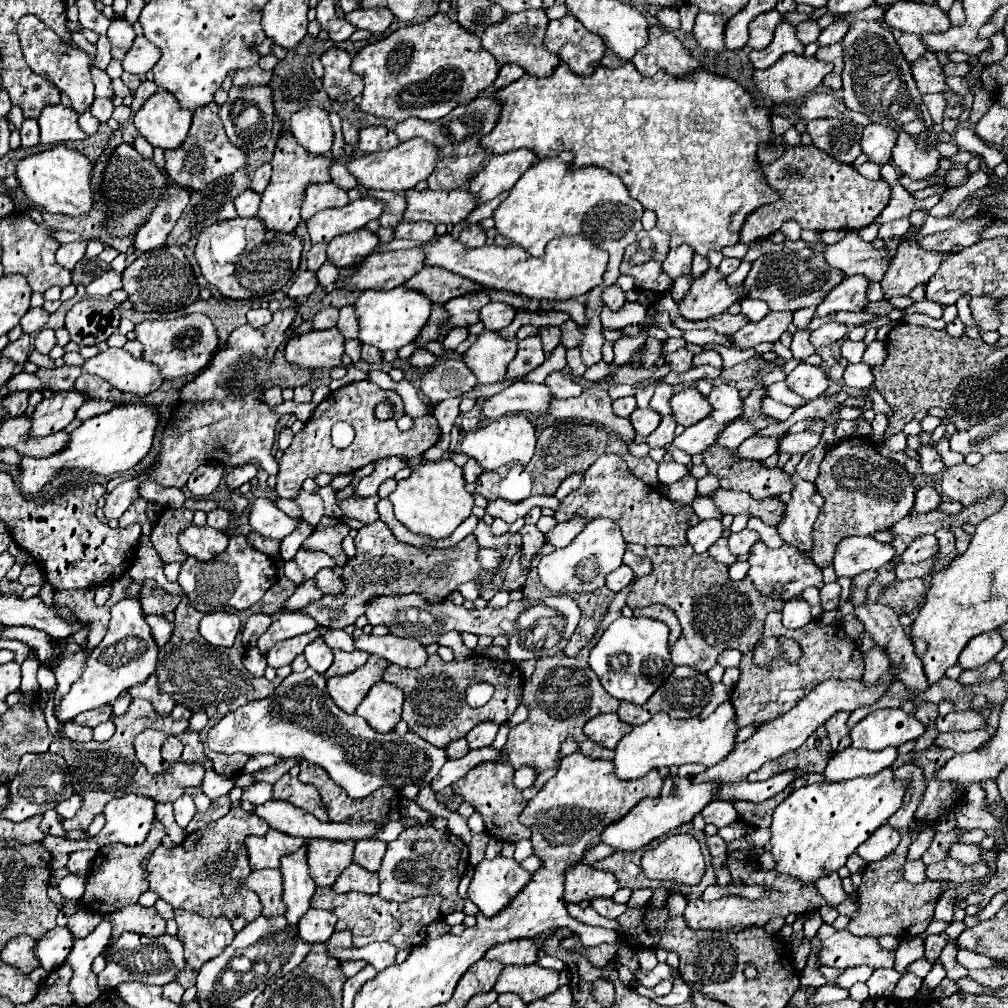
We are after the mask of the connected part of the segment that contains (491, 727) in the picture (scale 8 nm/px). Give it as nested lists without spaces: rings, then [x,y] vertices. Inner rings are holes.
[[[482,722],[482,724],[478,724],[476,728],[472,728],[472,730],[468,732],[468,736],[466,736],[470,748],[490,746],[490,744],[494,742],[496,734],[498,734],[498,728],[500,728],[500,726],[492,724],[492,722]]]

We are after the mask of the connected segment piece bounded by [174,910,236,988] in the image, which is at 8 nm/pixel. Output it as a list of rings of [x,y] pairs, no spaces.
[[[176,910],[176,924],[178,924],[178,940],[182,942],[184,946],[184,958],[186,958],[186,966],[184,970],[180,970],[176,974],[176,980],[184,986],[184,988],[190,988],[196,984],[196,976],[198,976],[198,970],[204,962],[208,962],[210,958],[218,956],[236,936],[236,932],[232,930],[232,924],[228,918],[202,918],[194,912],[184,912],[184,910]]]

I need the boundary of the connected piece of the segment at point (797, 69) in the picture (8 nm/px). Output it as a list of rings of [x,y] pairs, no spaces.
[[[788,52],[776,60],[772,68],[756,70],[754,82],[756,88],[774,104],[788,104],[814,92],[832,68],[830,62],[820,62],[816,56],[798,56]]]

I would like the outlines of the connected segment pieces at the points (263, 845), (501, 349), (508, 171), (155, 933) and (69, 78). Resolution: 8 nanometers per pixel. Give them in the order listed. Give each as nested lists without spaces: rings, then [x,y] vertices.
[[[270,830],[266,836],[248,836],[246,848],[250,866],[254,870],[260,868],[280,868],[280,858],[294,854],[304,844],[302,838],[288,836],[278,830]]]
[[[482,330],[476,342],[462,354],[464,364],[474,372],[480,384],[502,382],[510,360],[516,356],[518,340],[504,340],[498,332]]]
[[[528,148],[506,152],[504,156],[492,156],[484,170],[470,180],[468,190],[480,198],[480,204],[484,204],[510,190],[534,162],[536,154],[528,152]]]
[[[130,904],[116,910],[112,914],[112,924],[114,924],[112,930],[114,940],[118,940],[120,934],[126,930],[134,930],[140,932],[142,936],[158,938],[164,934],[166,928],[166,920],[154,908],[144,908],[140,904]]]
[[[34,14],[22,16],[16,32],[20,36],[22,54],[26,58],[26,64],[40,76],[46,76],[54,86],[60,88],[62,94],[66,94],[72,100],[72,108],[82,114],[90,110],[94,102],[94,84],[90,78],[90,56],[82,52],[78,46],[64,44],[54,30],[50,30],[42,20],[38,20]]]

